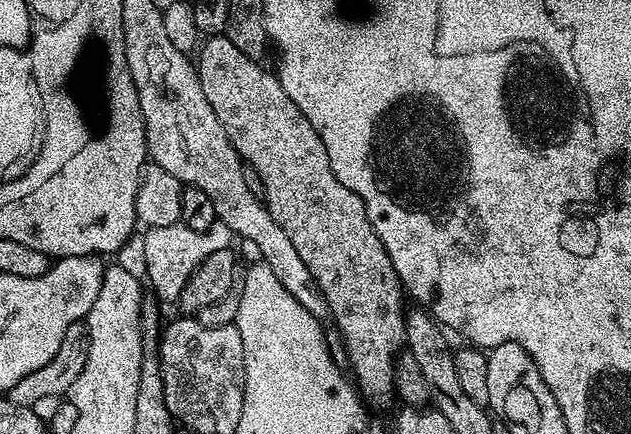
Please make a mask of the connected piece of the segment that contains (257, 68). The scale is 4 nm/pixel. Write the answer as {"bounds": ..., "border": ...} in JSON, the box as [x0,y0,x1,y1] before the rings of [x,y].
{"bounds":[196,36,406,407],"border":[[[210,36],[205,39],[202,51],[196,57],[196,69],[200,88],[216,112],[216,120],[222,122],[228,140],[234,151],[247,167],[258,173],[262,186],[266,189],[264,205],[272,220],[284,228],[288,240],[296,247],[300,260],[312,272],[314,284],[324,296],[330,309],[329,317],[334,318],[346,345],[346,358],[354,369],[352,373],[356,389],[371,407],[382,406],[395,393],[394,361],[406,346],[406,314],[402,310],[404,287],[394,270],[392,260],[366,215],[366,205],[362,197],[348,188],[332,172],[328,152],[312,124],[292,104],[288,92],[280,84],[277,73],[265,70],[257,58],[244,56],[232,40],[224,36]]]}

